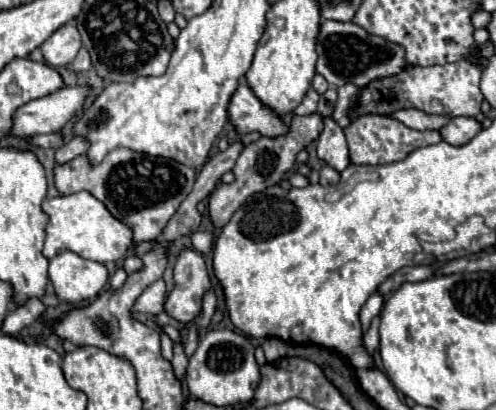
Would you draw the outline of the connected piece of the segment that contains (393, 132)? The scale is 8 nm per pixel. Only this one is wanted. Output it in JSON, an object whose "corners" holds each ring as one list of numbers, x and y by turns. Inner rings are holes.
{"corners":[[381,115,359,117,345,129,345,135,349,143,349,157,351,157,351,163,355,165,385,165,385,163,401,161,411,151,441,141,441,135,437,131,413,131,405,127,401,121,391,117,381,117]]}

